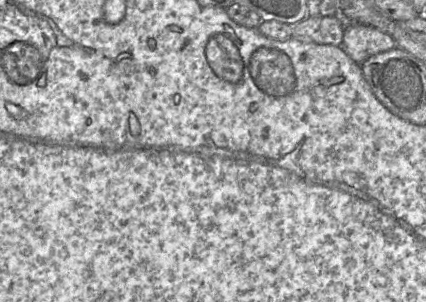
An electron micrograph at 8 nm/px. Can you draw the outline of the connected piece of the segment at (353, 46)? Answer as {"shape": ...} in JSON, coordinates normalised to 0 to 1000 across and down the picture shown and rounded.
{"shape":[[[817,76],[810,86],[803,159],[843,215],[869,185],[925,156],[923,126],[880,89],[847,76]]]}

